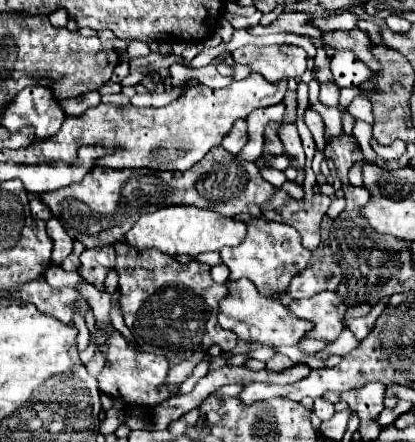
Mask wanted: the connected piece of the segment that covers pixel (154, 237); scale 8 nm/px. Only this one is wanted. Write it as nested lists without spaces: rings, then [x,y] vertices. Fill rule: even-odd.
[[[171,206],[161,208],[153,214],[145,214],[133,224],[133,228],[127,232],[127,242],[137,248],[157,248],[169,256],[173,254],[191,254],[197,256],[199,252],[209,250],[221,250],[223,246],[237,246],[245,238],[247,224],[221,216],[207,208],[197,206]]]

